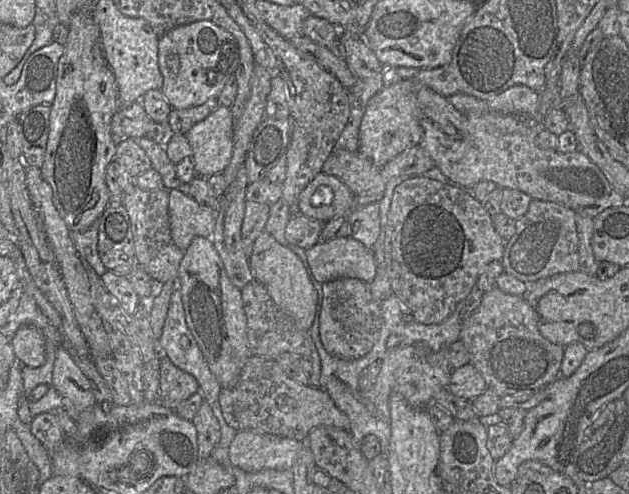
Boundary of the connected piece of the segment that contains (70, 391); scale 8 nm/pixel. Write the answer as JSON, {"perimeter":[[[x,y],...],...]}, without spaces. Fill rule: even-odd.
{"perimeter":[[[63,347],[56,354],[51,386],[62,396],[63,408],[75,421],[84,410],[96,405],[89,378]]]}

